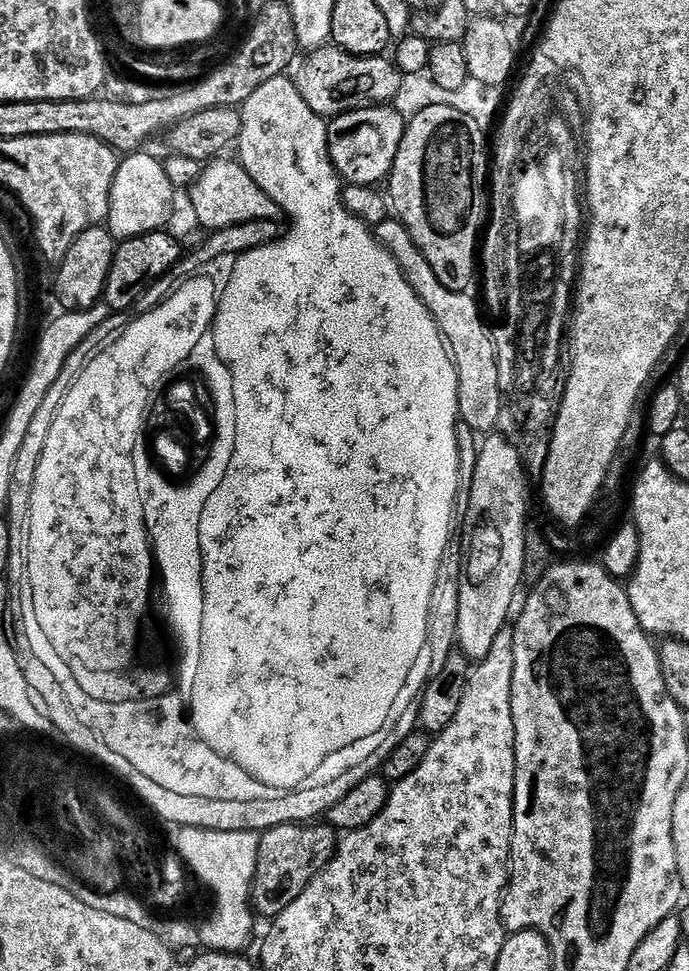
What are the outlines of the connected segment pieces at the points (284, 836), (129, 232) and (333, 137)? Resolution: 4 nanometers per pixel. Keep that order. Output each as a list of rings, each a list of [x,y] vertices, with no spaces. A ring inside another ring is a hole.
[[[279,824],[261,835],[257,872],[251,895],[251,905],[257,917],[275,919],[332,861],[336,853],[338,835],[336,836],[330,827],[318,825]]]
[[[148,150],[125,155],[117,163],[116,177],[110,190],[110,206],[106,227],[117,241],[129,240],[142,234],[159,232],[172,216],[172,199],[178,196],[170,178],[166,178],[163,163],[155,160]]]
[[[396,106],[359,108],[341,116],[331,117],[328,124],[328,153],[336,173],[345,185],[373,186],[387,181],[392,175],[394,158],[398,158],[398,148],[402,146],[406,116]]]

